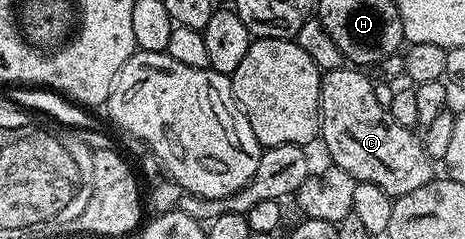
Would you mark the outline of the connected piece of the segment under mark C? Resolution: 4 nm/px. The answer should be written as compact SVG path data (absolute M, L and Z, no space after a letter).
M342 68L321 75L319 138L325 141L328 161L358 182L375 184L390 196L415 192L434 178L434 159L426 152L424 141L418 135L416 138L410 127L395 121L387 107L379 103L375 85L365 74L357 68Z

